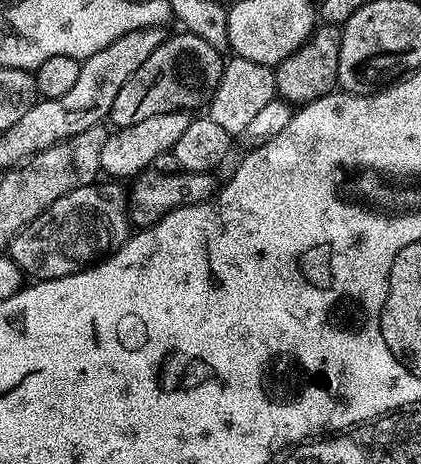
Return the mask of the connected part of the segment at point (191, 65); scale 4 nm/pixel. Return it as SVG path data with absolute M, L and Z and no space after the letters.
M170 34L159 49L155 49L155 53L151 53L151 57L123 81L123 89L119 89L115 105L109 110L114 128L134 127L139 121L147 121L147 117L156 117L158 113L193 113L196 107L204 108L212 99L225 68L222 52L207 45L203 37L180 34Z

